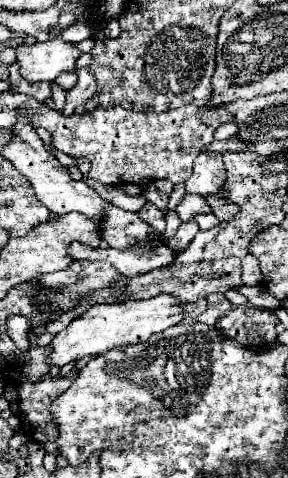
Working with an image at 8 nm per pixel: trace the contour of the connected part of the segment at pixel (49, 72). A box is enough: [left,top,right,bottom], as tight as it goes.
[16,38,82,82]

